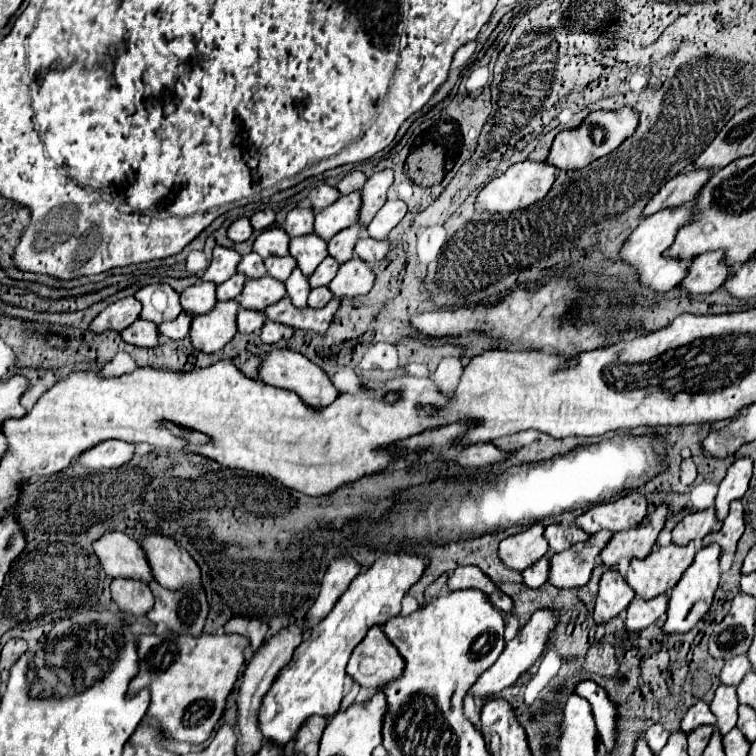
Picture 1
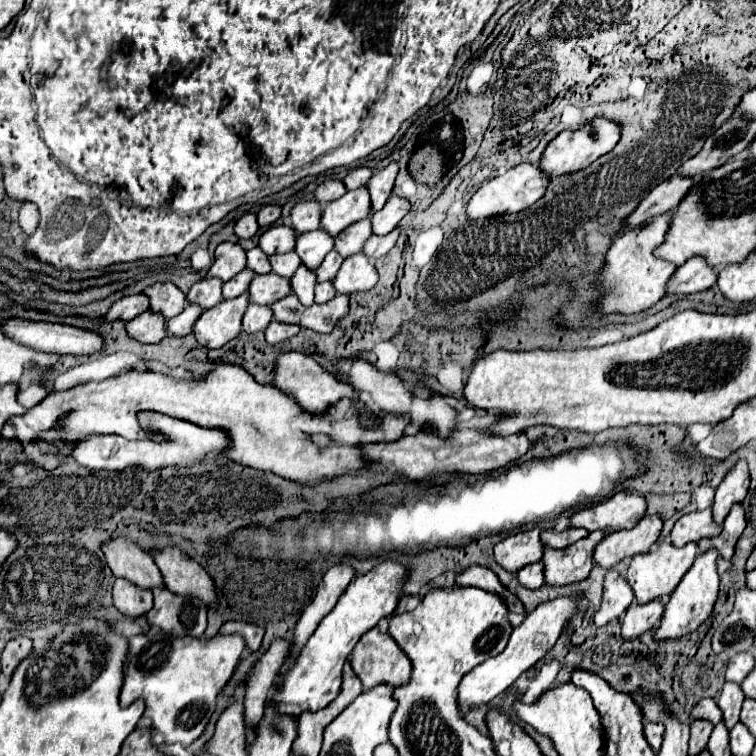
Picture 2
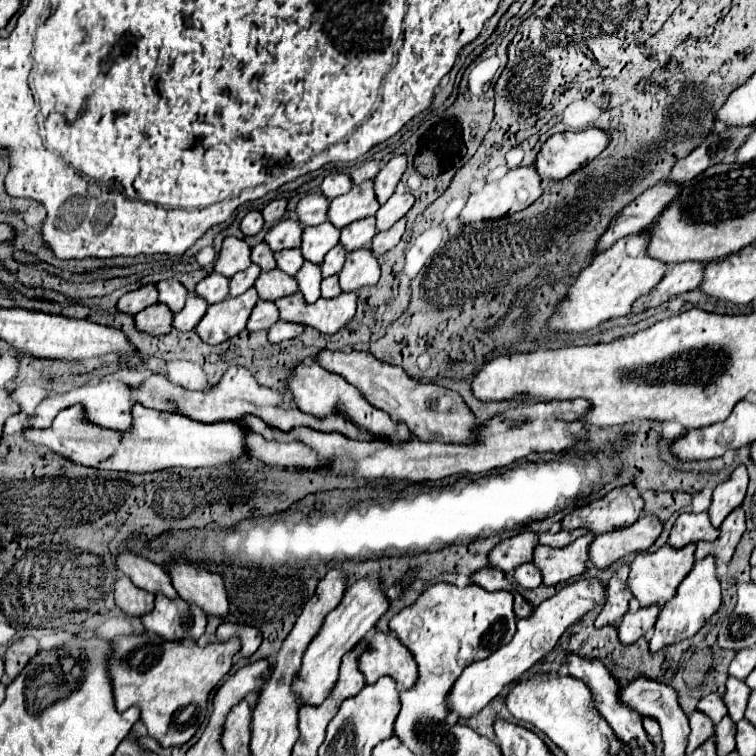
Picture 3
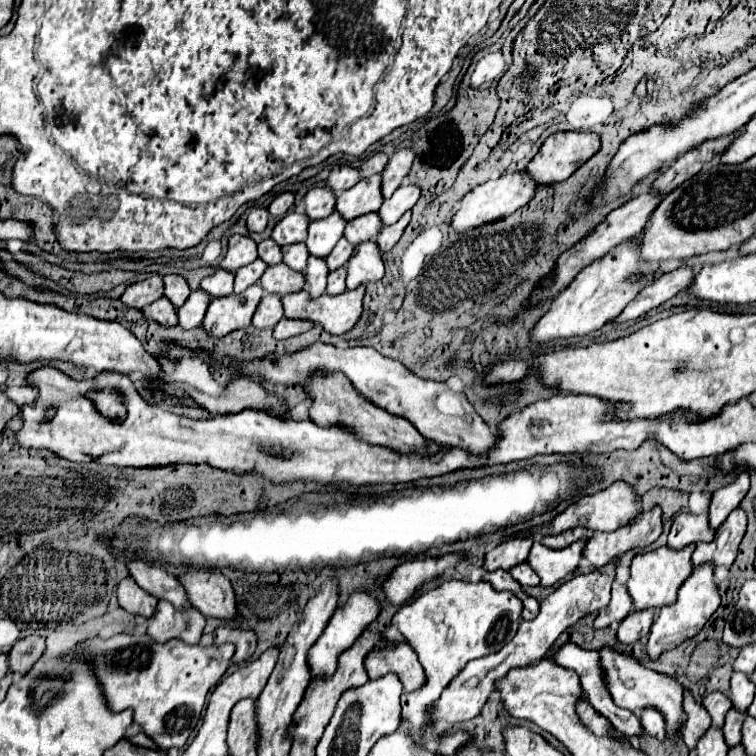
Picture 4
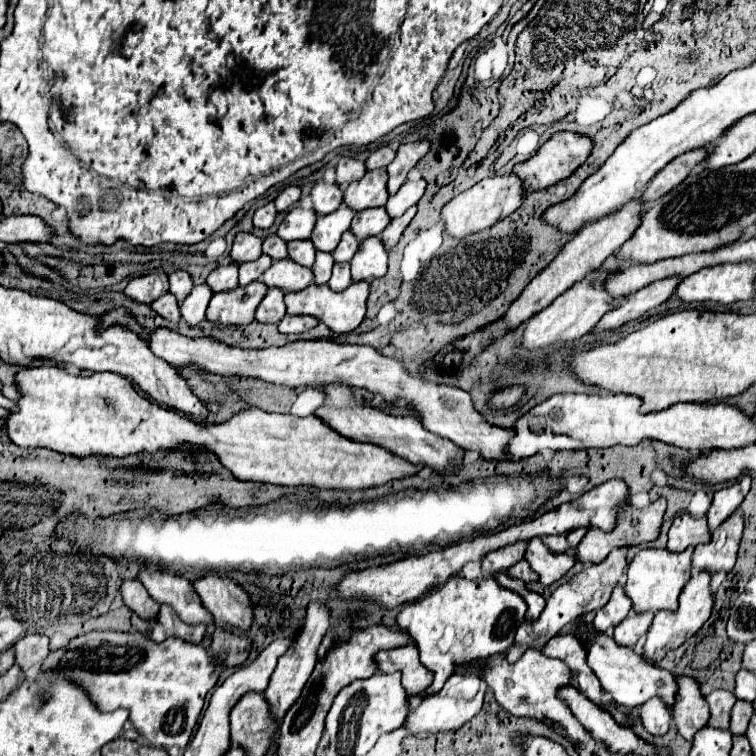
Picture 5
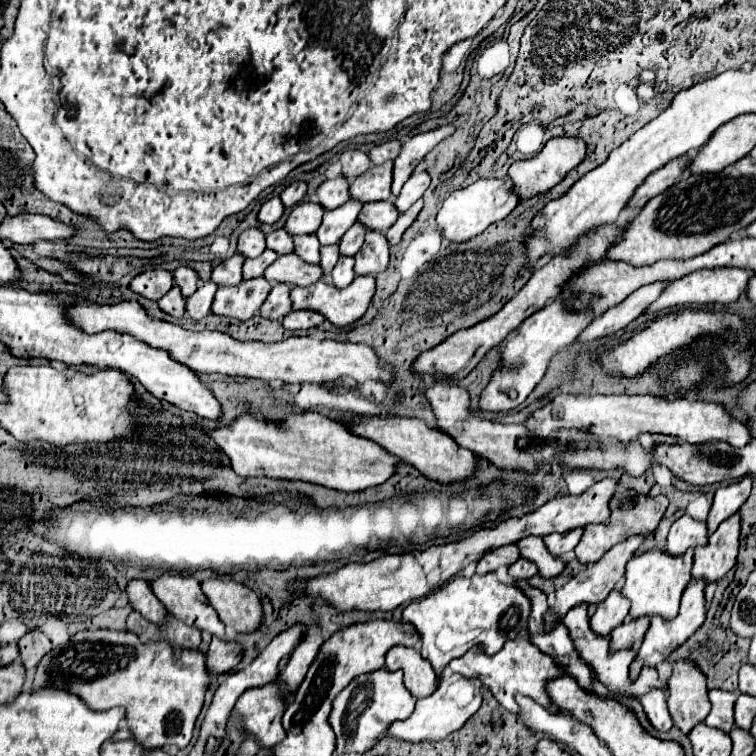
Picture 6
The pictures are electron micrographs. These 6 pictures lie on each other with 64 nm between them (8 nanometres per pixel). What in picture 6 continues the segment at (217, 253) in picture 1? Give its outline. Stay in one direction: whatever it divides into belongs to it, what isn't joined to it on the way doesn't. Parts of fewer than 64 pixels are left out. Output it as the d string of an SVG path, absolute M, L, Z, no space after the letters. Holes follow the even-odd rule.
M248 228L238 238L238 252L244 254L246 258L260 256L264 252L264 248L266 248L264 232L258 230L258 228Z

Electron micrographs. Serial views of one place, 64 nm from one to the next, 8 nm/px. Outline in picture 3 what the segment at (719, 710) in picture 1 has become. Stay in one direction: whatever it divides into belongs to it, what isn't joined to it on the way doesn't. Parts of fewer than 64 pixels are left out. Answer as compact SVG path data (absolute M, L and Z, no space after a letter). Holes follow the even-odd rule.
M734 676L728 678L726 682L726 694L724 694L724 702L728 706L728 714L732 716L732 720L742 720L744 718L744 710L748 706L748 698L750 698L752 690L744 684L744 680L736 680Z

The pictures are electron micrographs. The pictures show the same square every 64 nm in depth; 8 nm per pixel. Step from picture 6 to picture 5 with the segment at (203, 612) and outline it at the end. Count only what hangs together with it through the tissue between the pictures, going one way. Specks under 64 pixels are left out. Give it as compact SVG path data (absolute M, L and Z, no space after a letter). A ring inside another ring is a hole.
M146 568L140 570L138 580L144 584L144 588L150 592L154 600L174 608L174 612L180 616L182 622L204 624L204 626L214 624L214 616L204 608L190 580L168 572L146 570Z

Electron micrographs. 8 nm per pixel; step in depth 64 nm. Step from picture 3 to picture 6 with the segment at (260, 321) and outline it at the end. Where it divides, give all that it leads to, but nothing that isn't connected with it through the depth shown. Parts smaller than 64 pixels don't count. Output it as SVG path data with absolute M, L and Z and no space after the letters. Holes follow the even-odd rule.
M274 284L270 296L266 298L266 302L260 308L260 314L270 320L278 320L278 318L286 316L290 310L292 310L290 286L288 284Z

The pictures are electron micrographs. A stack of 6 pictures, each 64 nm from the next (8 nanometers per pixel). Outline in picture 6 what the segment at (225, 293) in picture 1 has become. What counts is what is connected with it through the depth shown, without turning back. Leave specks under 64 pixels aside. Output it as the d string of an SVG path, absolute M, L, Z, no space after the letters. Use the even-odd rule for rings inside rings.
M266 248L258 258L248 258L248 260L244 262L244 268L242 268L244 278L248 280L248 278L258 278L258 276L262 276L264 270L266 270L276 258L278 258L278 254L272 252L270 248Z

